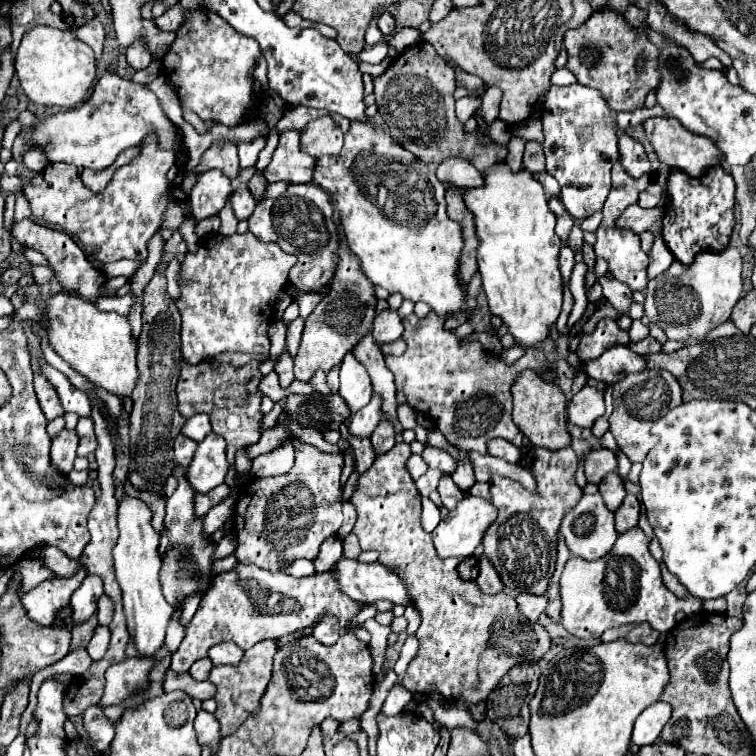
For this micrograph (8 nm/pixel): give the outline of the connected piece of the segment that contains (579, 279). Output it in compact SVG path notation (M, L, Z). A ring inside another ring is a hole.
M576 263L576 265L574 265L574 271L572 271L572 277L570 277L570 283L568 283L568 287L570 287L572 295L574 295L574 301L576 301L576 303L574 303L574 309L572 309L570 317L568 317L568 323L566 323L568 329L572 329L572 327L576 325L576 319L580 319L580 317L584 315L586 307L588 307L586 289L584 289L586 271L588 271L586 263Z

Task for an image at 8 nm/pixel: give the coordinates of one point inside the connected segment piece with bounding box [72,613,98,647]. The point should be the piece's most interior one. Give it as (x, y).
(81, 635)

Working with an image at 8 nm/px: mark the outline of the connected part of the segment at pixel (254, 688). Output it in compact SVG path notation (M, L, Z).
M260 641L254 647L250 647L248 651L244 651L244 657L238 665L220 665L220 667L212 667L210 671L210 681L218 687L216 693L216 719L220 721L220 733L222 737L230 735L232 731L236 731L246 717L260 705L260 697L264 695L270 677L272 677L272 657L276 655L276 643L274 641Z

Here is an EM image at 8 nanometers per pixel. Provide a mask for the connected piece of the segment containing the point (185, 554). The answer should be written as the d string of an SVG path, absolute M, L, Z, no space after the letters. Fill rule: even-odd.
M184 471L176 473L178 477L178 489L172 497L166 499L166 519L164 525L168 527L170 535L170 549L164 557L164 565L160 571L160 581L164 589L164 597L172 607L178 607L184 597L192 595L198 589L208 589L208 577L210 577L210 565L212 565L212 551L216 543L210 543L208 537L202 535L202 517L194 517L194 489L184 477Z

